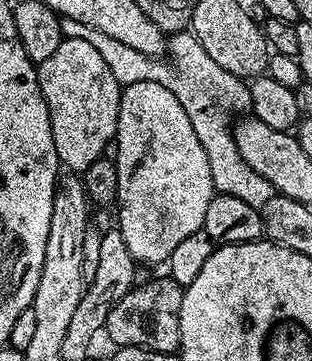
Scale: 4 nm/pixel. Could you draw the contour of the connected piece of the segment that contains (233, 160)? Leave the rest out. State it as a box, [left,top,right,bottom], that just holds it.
[60,17,274,207]

